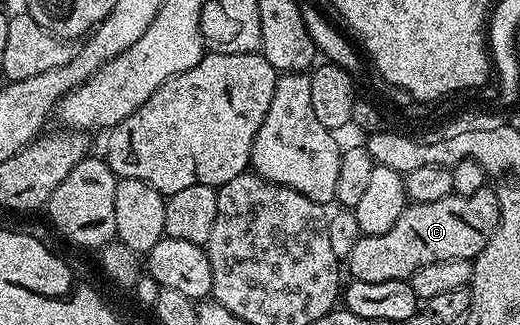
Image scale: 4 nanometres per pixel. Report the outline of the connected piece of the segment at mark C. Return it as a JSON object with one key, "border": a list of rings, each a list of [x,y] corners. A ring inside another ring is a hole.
{"border":[[[489,187],[466,197],[450,195],[435,199],[435,203],[410,204],[401,212],[399,219],[395,219],[395,227],[391,227],[391,231],[383,231],[383,235],[363,235],[359,243],[351,247],[351,255],[347,259],[348,276],[363,283],[383,283],[408,279],[418,267],[427,263],[447,259],[469,261],[485,250],[491,235],[495,235],[498,223],[497,194]]]}

